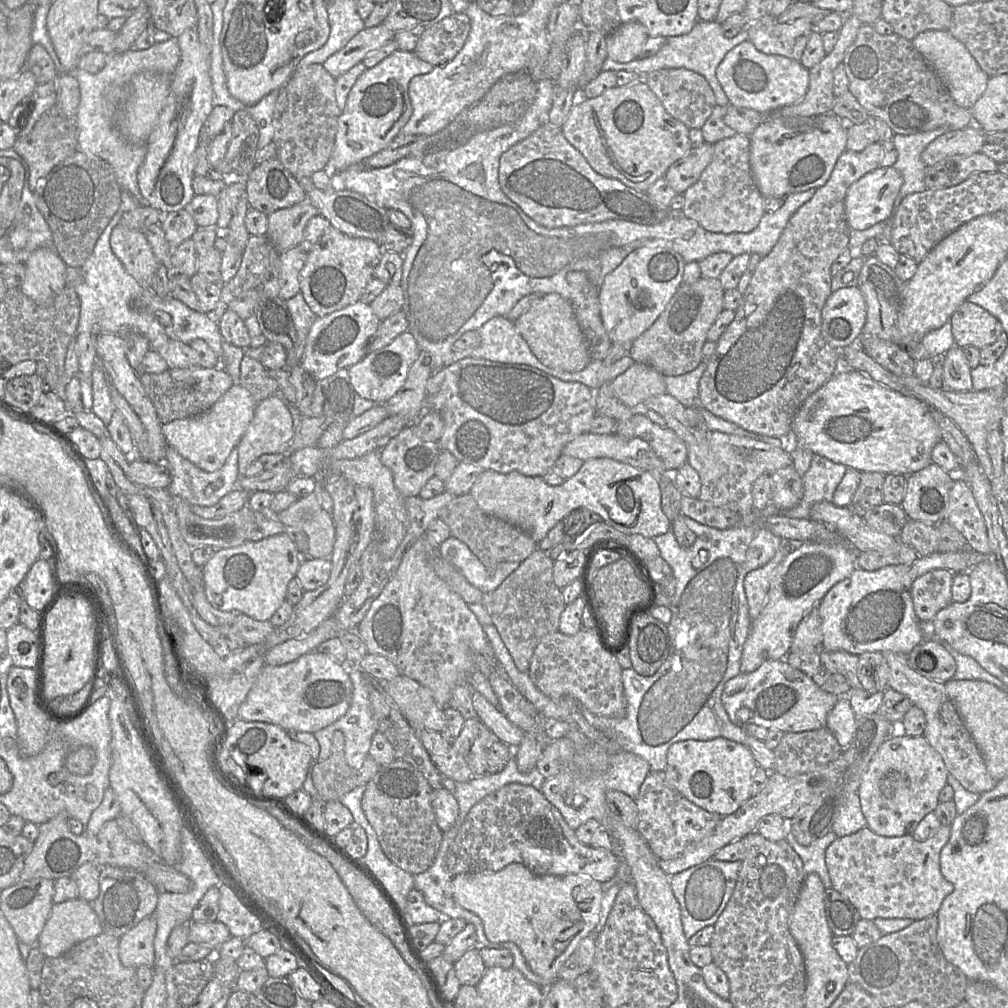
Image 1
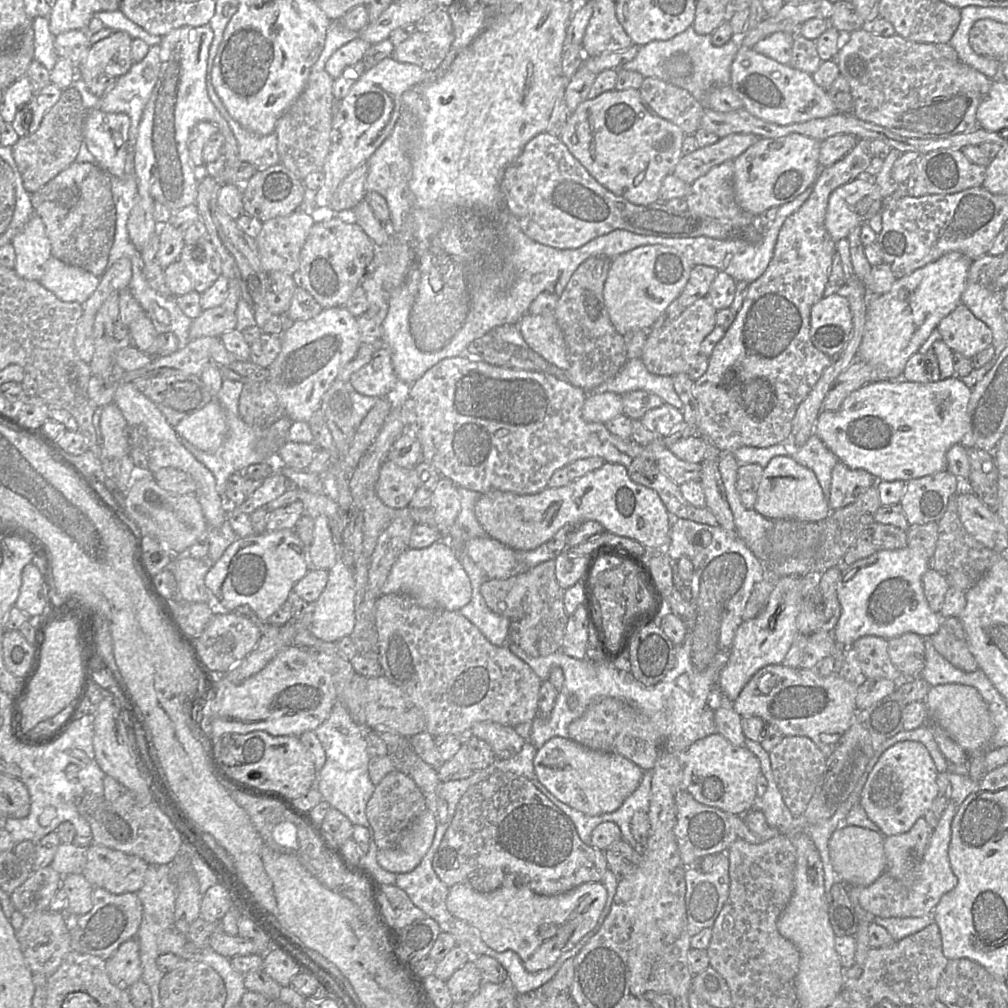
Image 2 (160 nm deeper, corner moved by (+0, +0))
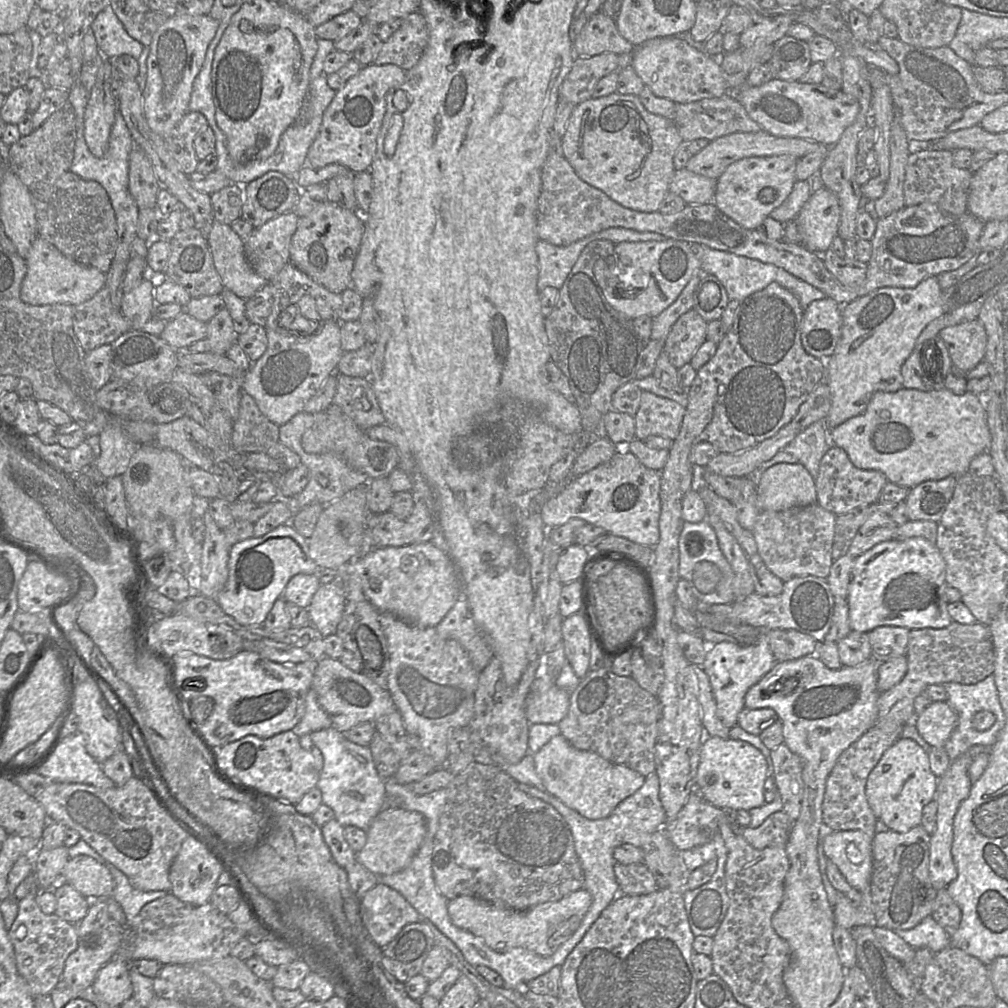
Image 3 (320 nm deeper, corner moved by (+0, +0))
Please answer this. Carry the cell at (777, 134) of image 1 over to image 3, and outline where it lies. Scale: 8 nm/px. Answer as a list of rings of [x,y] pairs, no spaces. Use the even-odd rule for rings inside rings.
[[[790,155],[755,156],[733,162],[717,179],[713,203],[740,226],[756,229],[791,193],[797,159]]]

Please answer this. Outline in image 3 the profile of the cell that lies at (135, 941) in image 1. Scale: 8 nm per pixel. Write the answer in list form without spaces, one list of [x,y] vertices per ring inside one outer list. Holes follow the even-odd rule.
[[[113,958],[104,965],[92,982],[93,990],[101,1001],[120,1006],[133,995],[128,963],[119,958]]]

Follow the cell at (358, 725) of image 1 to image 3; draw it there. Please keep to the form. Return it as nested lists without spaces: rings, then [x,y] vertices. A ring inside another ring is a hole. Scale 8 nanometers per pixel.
[[[333,727],[309,735],[324,761],[316,785],[322,793],[322,804],[334,811],[336,820],[343,827],[353,825],[367,831],[383,809],[386,796],[385,780],[377,772],[370,748],[347,740],[343,733]]]

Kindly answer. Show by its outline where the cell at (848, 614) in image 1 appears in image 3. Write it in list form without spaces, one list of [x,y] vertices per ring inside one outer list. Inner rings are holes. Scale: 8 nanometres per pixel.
[[[922,537],[881,542],[855,558],[846,597],[851,631],[868,633],[880,626],[942,629],[953,621],[944,597],[946,564],[935,543]]]

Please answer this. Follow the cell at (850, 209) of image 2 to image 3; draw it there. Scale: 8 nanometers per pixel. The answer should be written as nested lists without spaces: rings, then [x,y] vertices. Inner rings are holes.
[[[812,178],[812,193],[795,217],[800,244],[823,254],[838,236],[840,206],[836,195]]]

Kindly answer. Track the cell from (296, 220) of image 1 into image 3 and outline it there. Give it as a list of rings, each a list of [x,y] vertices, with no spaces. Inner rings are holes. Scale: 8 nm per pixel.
[[[395,64],[363,66],[337,90],[323,114],[319,132],[308,149],[307,164],[321,168],[336,163],[352,172],[369,171],[377,148],[377,136],[386,111],[387,92],[405,80],[405,71]]]

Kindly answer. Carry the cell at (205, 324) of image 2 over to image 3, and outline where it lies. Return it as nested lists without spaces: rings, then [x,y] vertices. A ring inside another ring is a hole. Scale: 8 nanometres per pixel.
[[[182,312],[166,323],[159,335],[164,341],[178,351],[184,351],[196,341],[206,338],[207,323],[199,321]]]

